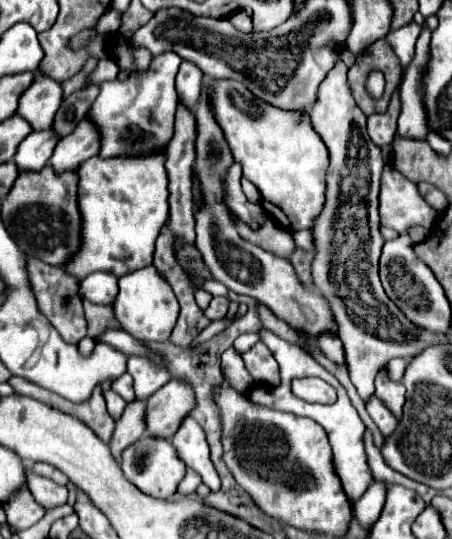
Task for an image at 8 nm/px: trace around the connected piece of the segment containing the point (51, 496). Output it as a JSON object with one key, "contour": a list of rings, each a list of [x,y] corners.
{"contour":[[[27,468],[27,488],[35,496],[35,500],[45,508],[55,508],[67,502],[67,488],[55,484],[53,480],[47,480],[39,474],[35,474],[31,468]]]}

